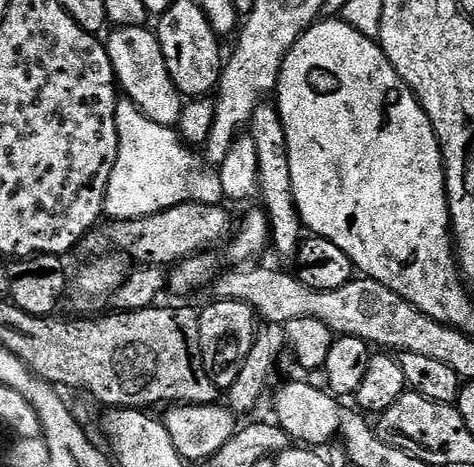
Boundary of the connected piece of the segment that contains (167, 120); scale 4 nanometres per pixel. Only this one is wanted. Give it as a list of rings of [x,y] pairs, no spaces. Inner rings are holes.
[[[116,27],[113,35],[106,39],[108,56],[116,74],[116,81],[123,98],[129,99],[150,121],[160,126],[175,128],[185,105],[180,90],[166,69],[166,57],[162,57],[160,43],[155,30],[143,27]]]

